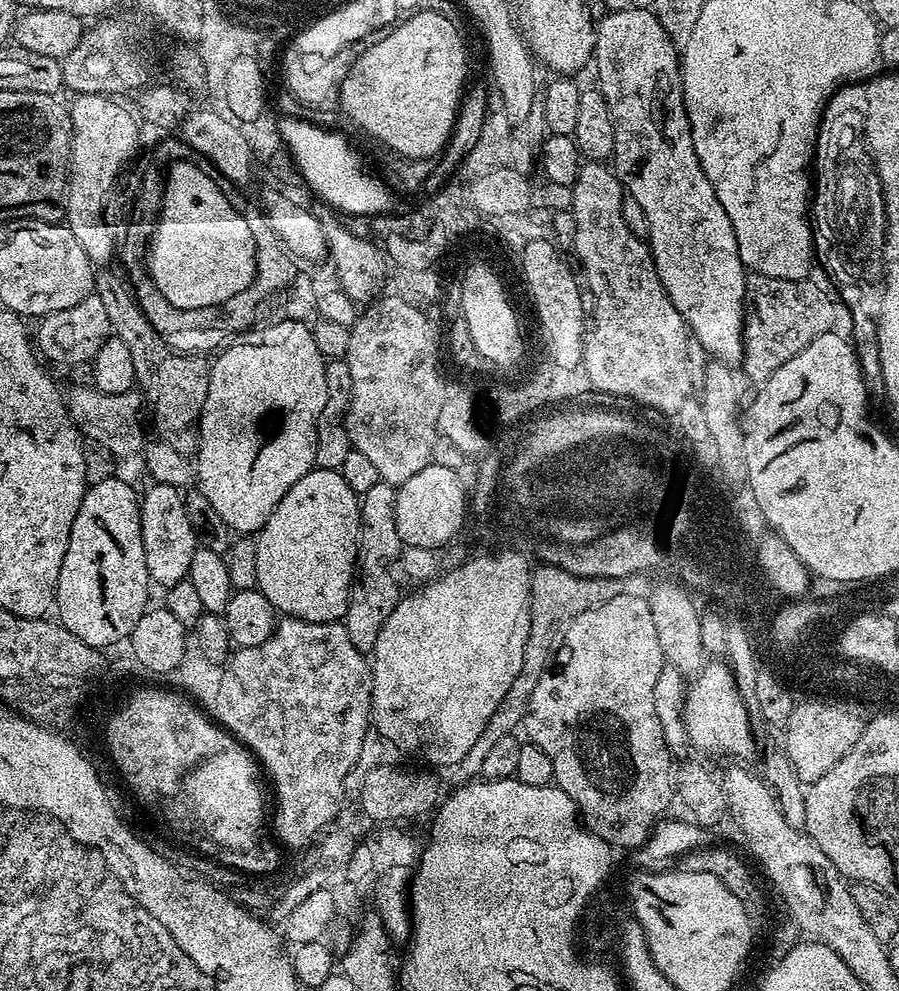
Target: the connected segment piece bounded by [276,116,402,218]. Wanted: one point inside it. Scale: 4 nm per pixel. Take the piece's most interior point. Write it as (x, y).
(326, 162)

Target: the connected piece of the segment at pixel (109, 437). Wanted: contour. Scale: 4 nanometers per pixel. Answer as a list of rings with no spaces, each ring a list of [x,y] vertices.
[[[72,384],[69,389],[66,392],[68,413],[85,440],[93,440],[106,446],[106,450],[110,450],[114,458],[139,457],[145,451],[146,439],[144,440],[144,424],[140,421],[139,391],[106,394],[98,391],[95,386],[87,388],[77,384]]]

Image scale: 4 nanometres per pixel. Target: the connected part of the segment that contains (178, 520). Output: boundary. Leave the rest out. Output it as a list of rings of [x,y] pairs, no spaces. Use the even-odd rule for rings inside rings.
[[[153,483],[148,493],[143,493],[140,502],[140,525],[142,546],[146,550],[146,570],[153,585],[161,584],[167,590],[188,578],[190,558],[198,547],[196,528],[192,516],[184,505],[185,493],[174,485]]]

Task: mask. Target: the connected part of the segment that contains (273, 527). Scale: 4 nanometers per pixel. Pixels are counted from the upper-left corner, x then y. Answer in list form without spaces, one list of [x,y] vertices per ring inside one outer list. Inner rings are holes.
[[[313,467],[278,502],[274,514],[255,537],[258,550],[256,588],[274,605],[277,613],[306,622],[335,624],[343,621],[356,574],[356,549],[360,546],[358,493],[346,486],[346,478],[334,468]]]

